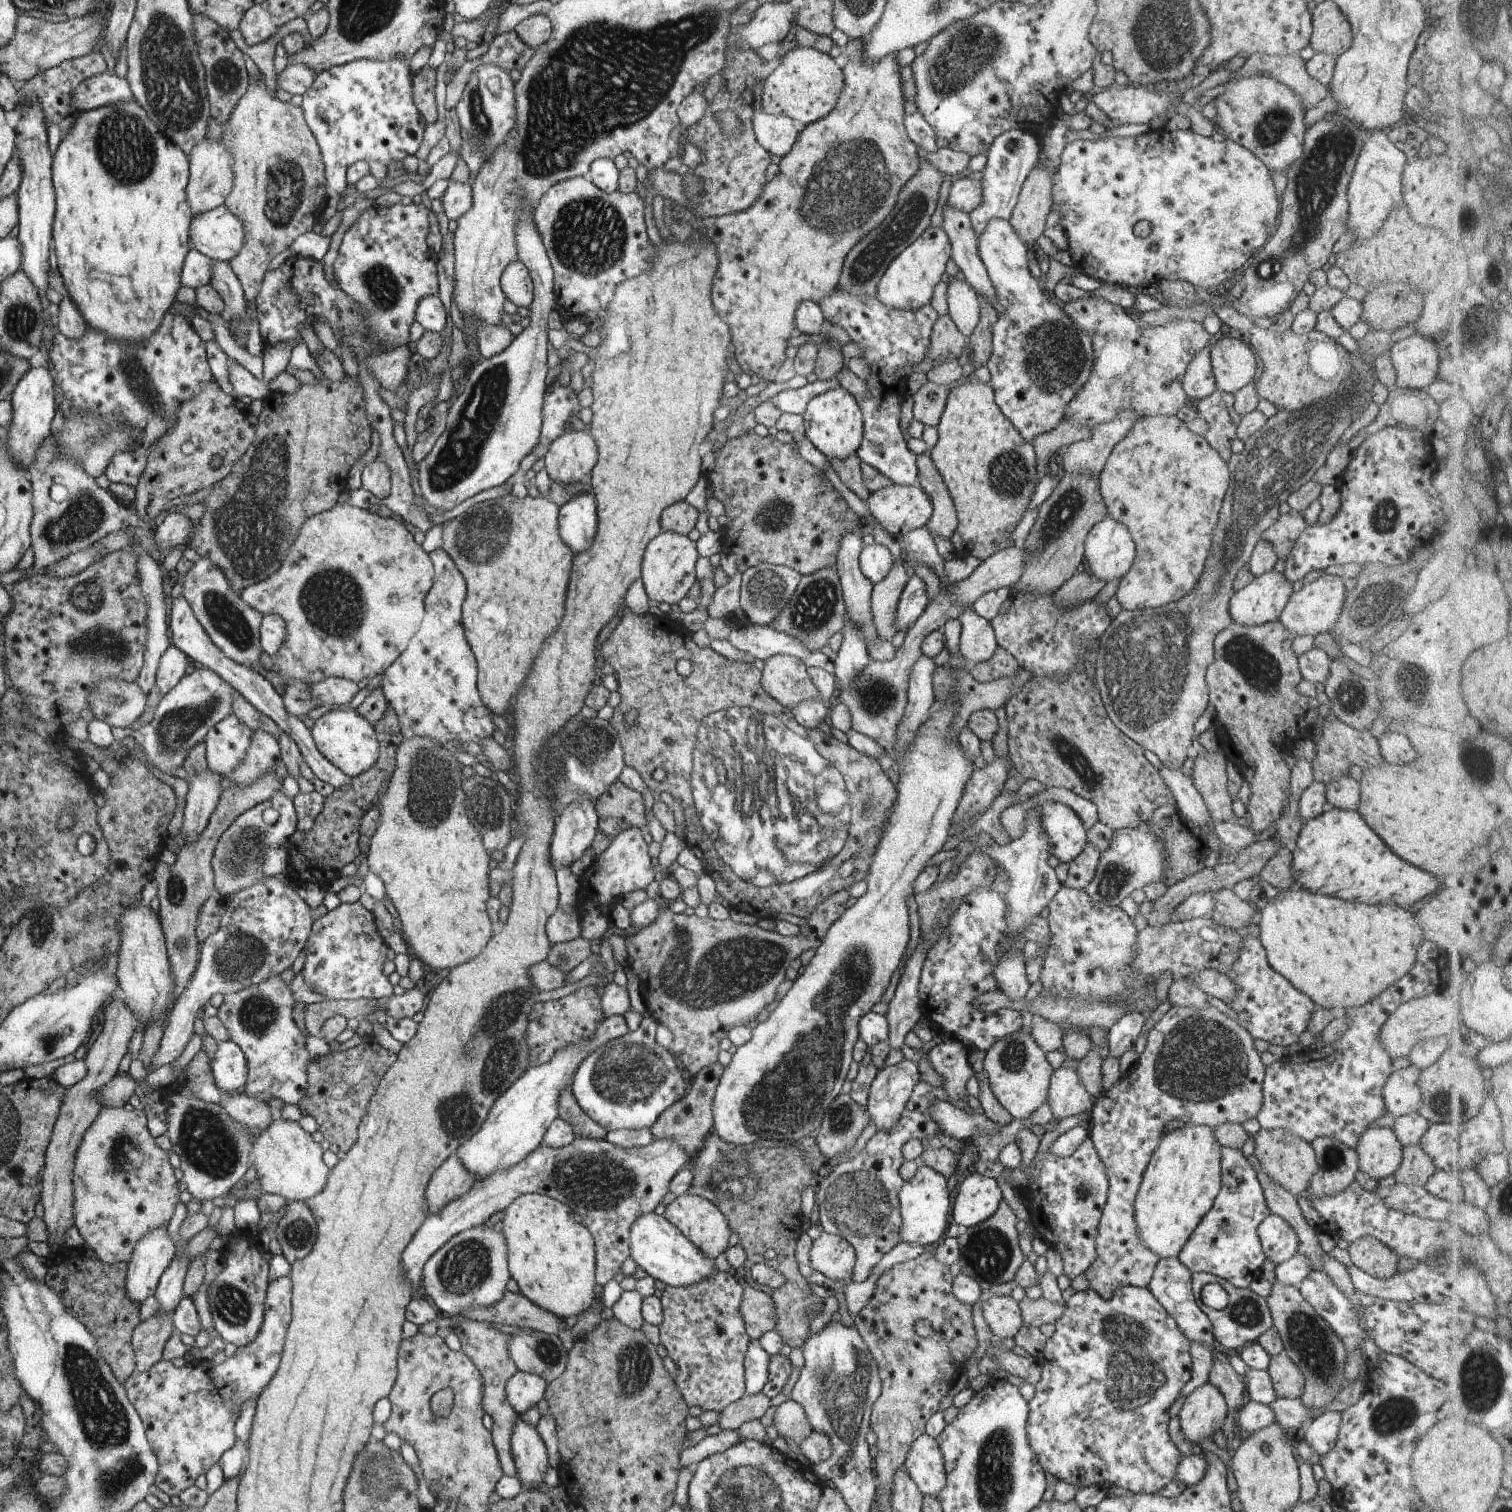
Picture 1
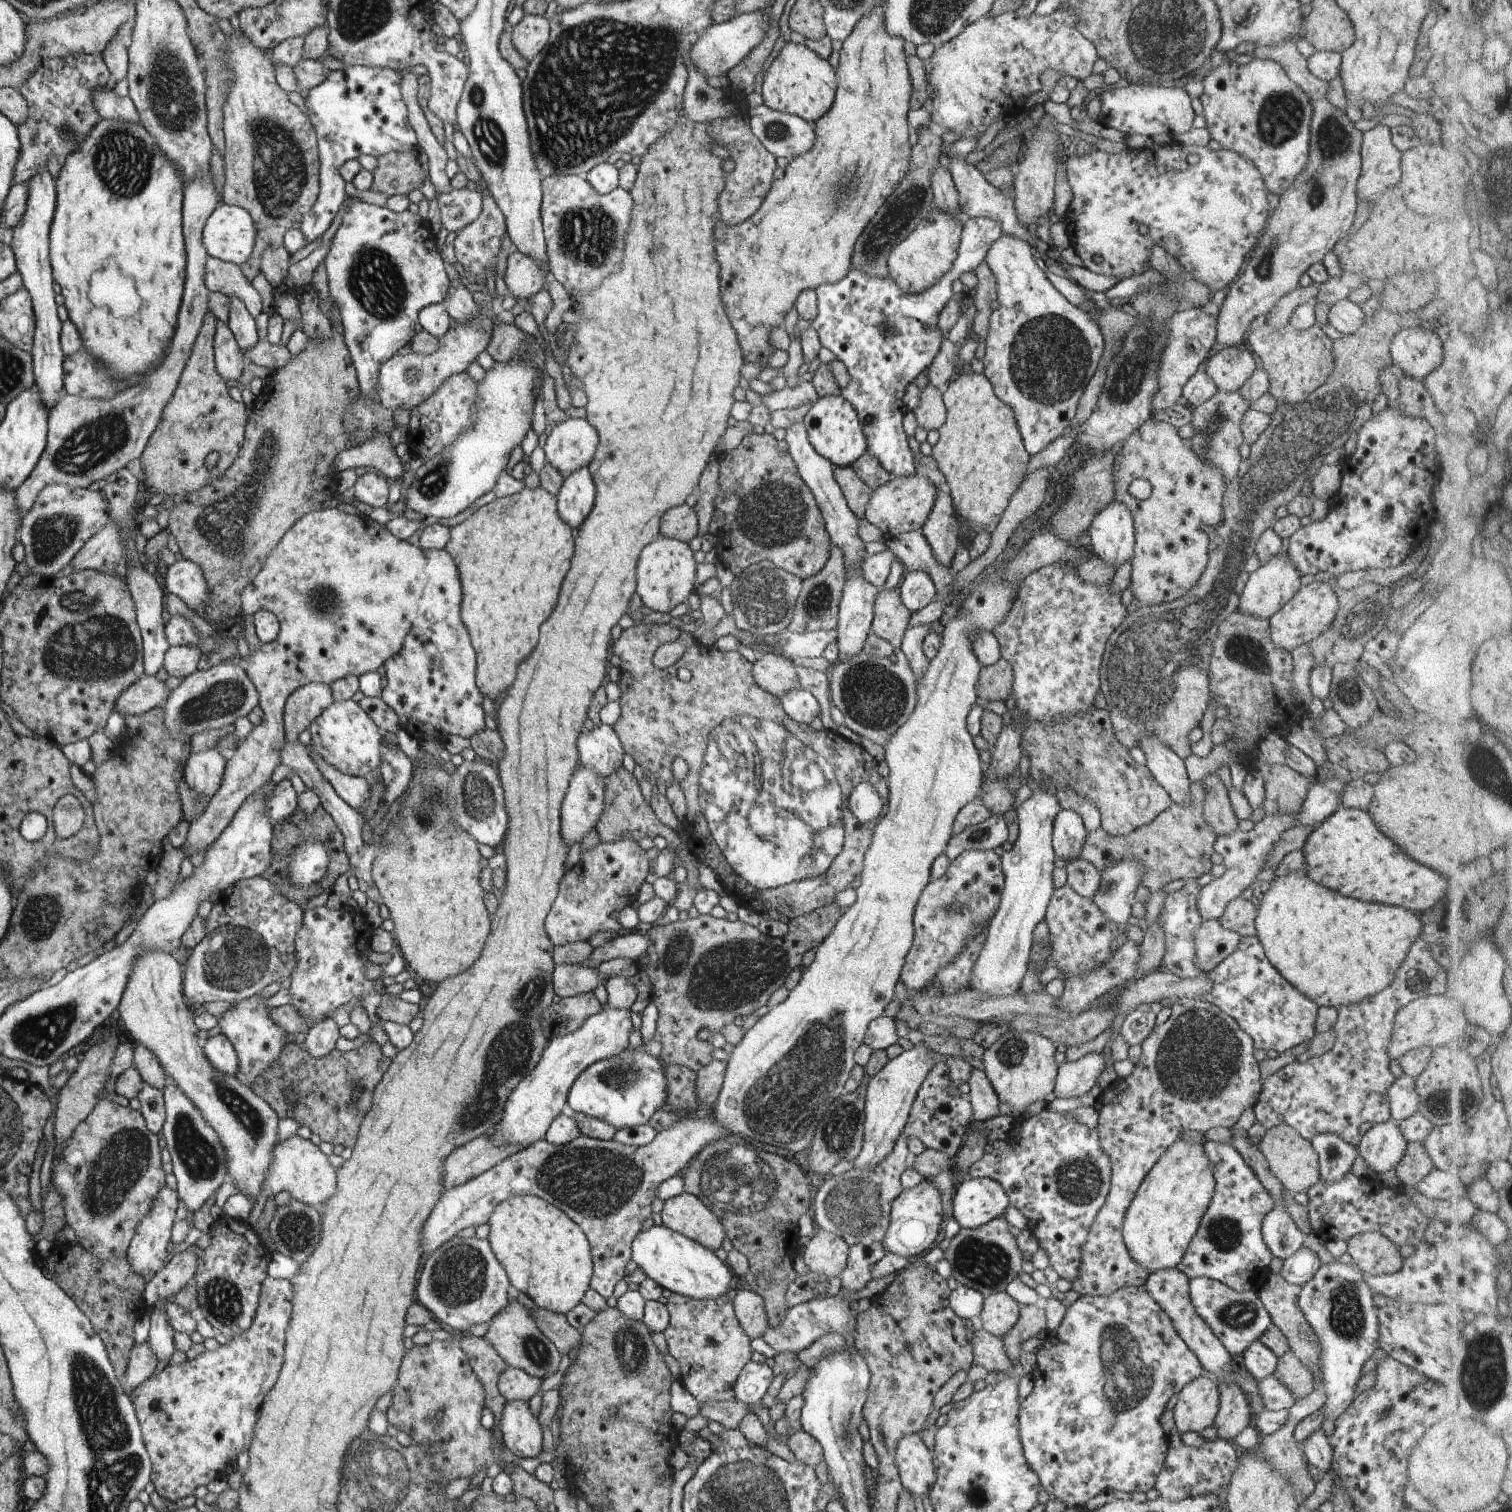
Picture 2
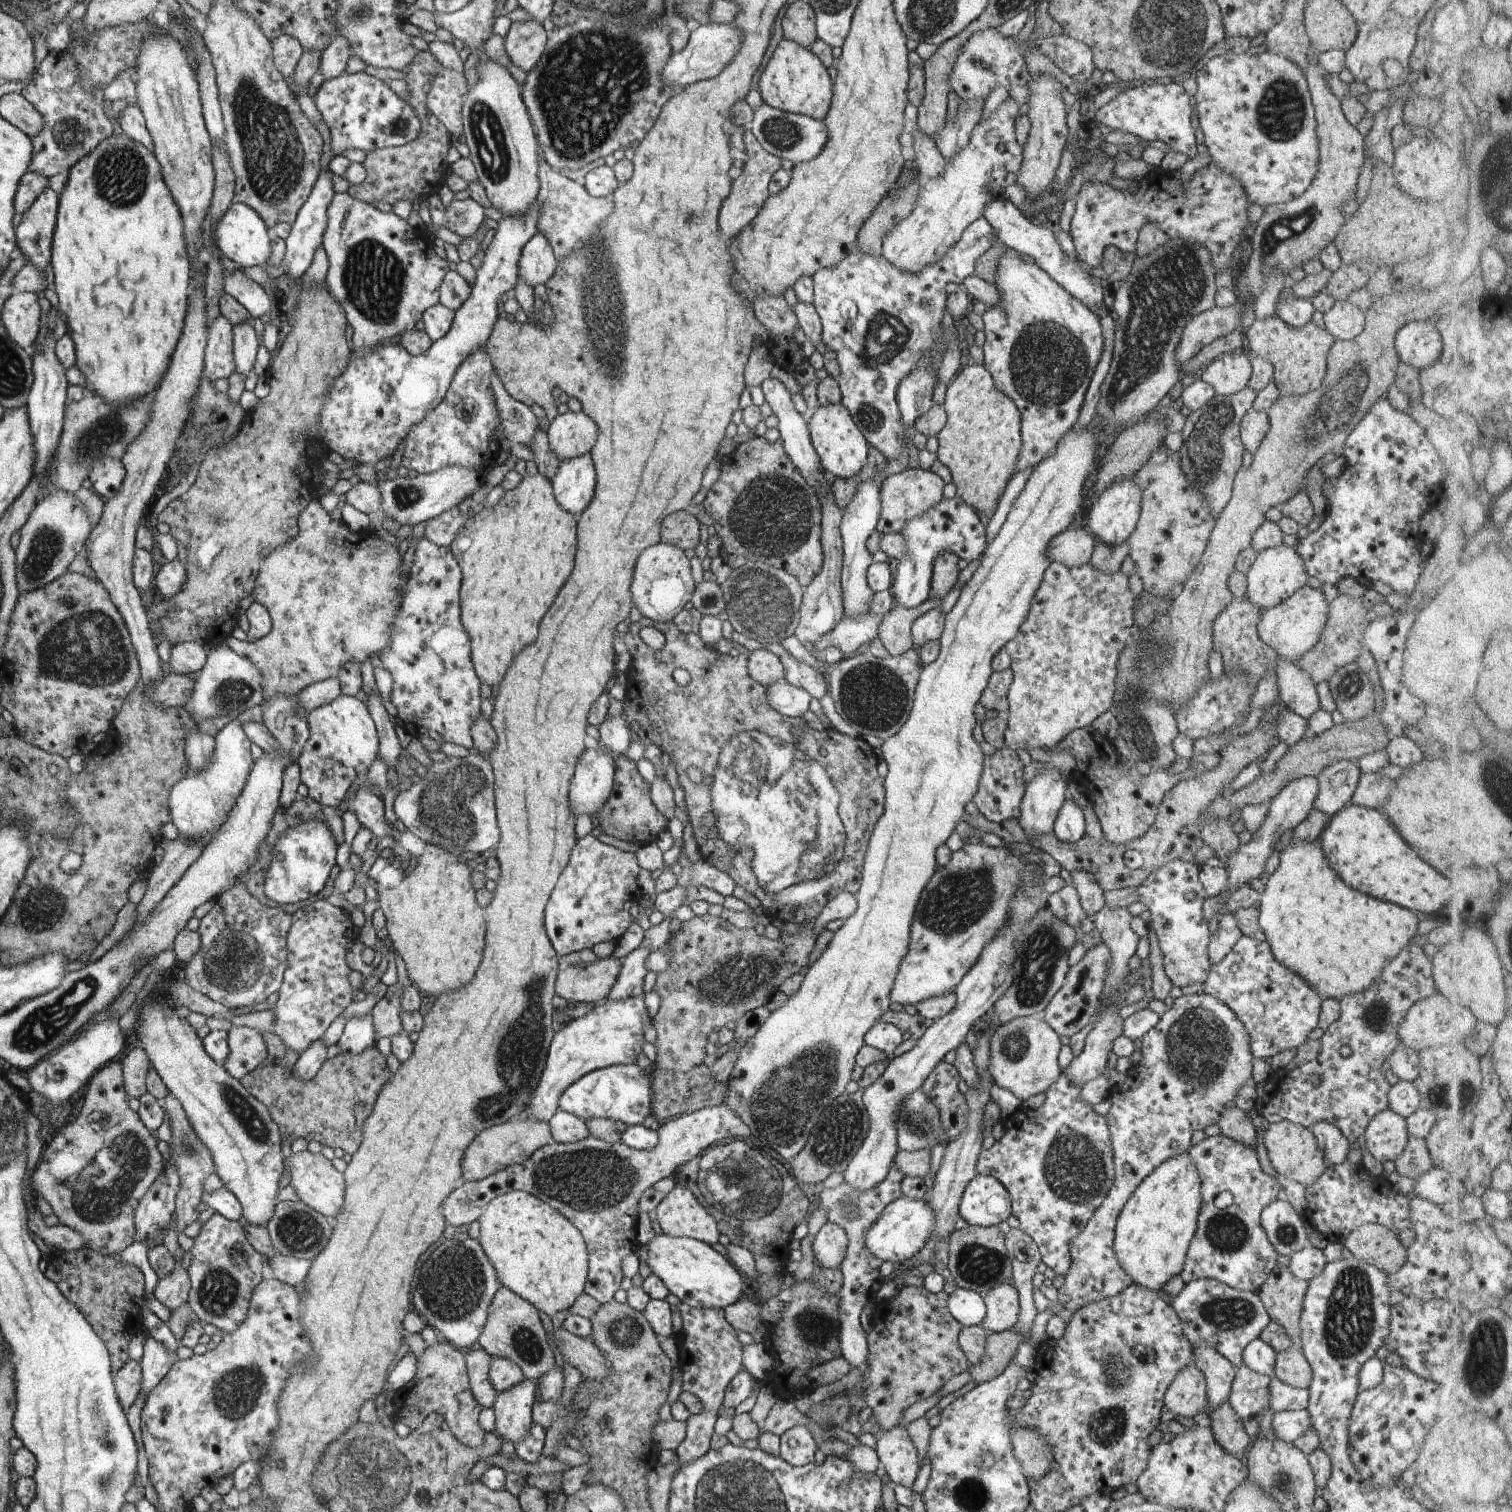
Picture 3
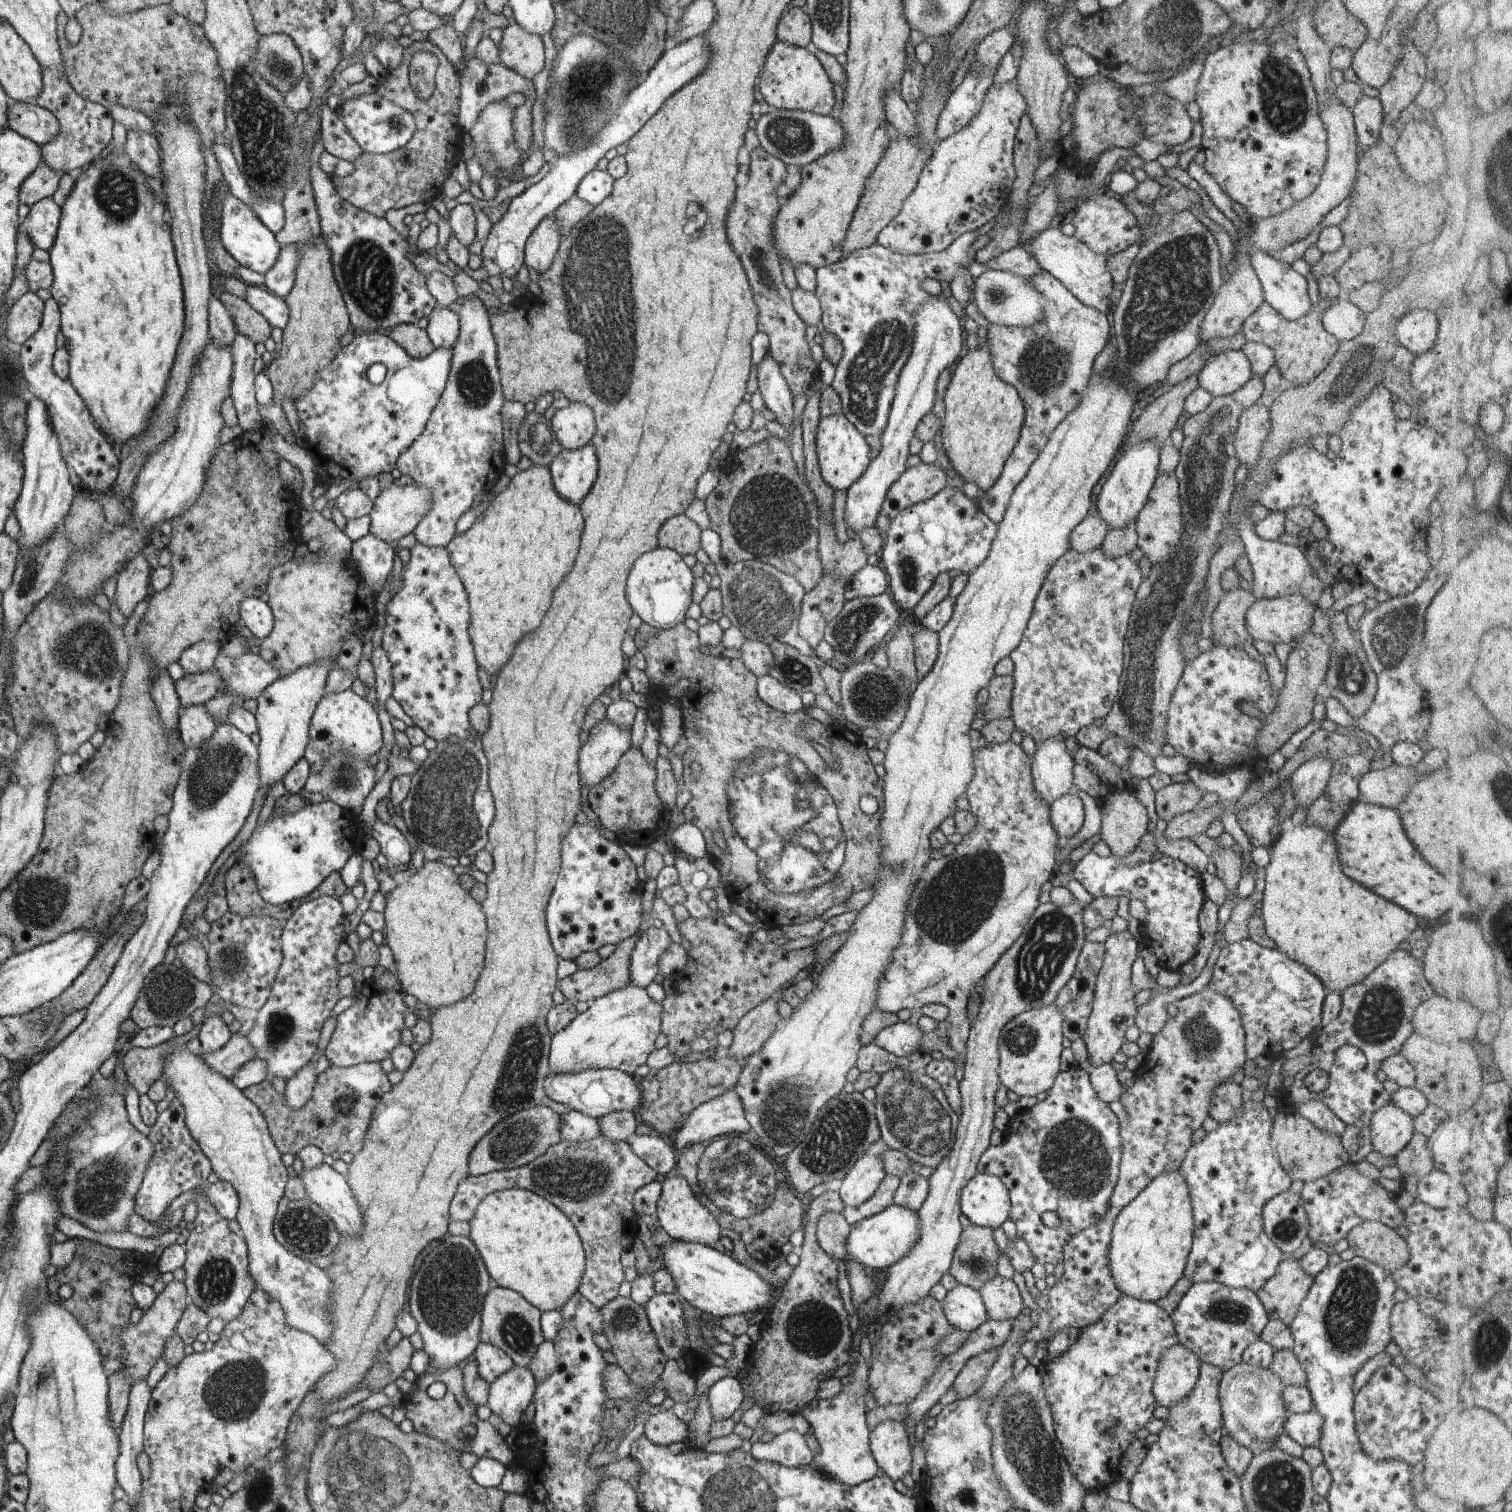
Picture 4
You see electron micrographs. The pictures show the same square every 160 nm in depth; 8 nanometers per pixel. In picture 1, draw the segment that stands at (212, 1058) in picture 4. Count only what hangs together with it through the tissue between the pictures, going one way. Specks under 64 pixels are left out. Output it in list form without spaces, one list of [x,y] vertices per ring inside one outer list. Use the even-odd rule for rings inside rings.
[[[272,975],[257,985],[250,985],[234,993],[223,995],[223,1003],[218,1008],[218,1018],[228,1029],[230,1040],[234,1041],[247,1058],[248,1076],[245,1094],[250,1098],[268,1103],[273,1099],[280,1099],[286,1104],[299,1104],[307,1094],[309,1088],[308,1065],[310,1054],[306,1050],[306,1034],[294,1022],[292,1009],[296,1002],[292,997],[290,986],[280,975]]]

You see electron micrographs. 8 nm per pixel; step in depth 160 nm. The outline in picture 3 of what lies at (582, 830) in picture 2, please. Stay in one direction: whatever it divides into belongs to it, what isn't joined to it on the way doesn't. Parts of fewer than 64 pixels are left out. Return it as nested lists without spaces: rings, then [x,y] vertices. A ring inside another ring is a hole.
[[[593,744],[579,758],[569,794],[572,814],[596,816],[603,808],[612,794],[615,760],[610,753]]]

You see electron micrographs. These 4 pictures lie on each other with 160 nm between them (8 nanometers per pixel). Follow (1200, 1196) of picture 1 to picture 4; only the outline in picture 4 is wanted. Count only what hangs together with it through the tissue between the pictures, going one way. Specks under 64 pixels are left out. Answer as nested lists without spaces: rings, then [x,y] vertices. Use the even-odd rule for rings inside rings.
[[[1179,1170],[1156,1176],[1116,1216],[1108,1250],[1108,1268],[1122,1295],[1142,1302],[1161,1301],[1185,1275],[1195,1225],[1190,1190]]]

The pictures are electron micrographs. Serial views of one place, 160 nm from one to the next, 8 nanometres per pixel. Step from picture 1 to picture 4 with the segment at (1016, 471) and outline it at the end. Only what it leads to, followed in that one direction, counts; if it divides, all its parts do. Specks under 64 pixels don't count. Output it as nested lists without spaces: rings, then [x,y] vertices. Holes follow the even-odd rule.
[[[980,340],[976,348],[960,358],[943,399],[946,409],[941,433],[944,452],[964,482],[974,482],[983,495],[1000,477],[1026,419],[1026,408],[1016,388],[1004,382],[994,371],[988,340]]]

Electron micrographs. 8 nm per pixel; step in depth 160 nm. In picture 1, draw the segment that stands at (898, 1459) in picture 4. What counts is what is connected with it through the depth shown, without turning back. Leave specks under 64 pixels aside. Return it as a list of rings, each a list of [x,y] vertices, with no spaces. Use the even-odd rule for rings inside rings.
[[[926,1432],[912,1443],[904,1464],[924,1496],[936,1497],[946,1486],[947,1474],[940,1445]]]

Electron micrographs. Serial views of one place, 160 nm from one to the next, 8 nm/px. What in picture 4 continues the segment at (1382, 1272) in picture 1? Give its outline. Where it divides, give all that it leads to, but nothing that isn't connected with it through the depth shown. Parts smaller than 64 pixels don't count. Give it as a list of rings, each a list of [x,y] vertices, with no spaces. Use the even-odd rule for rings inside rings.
[[[1364,1221],[1350,1230],[1347,1240],[1354,1255],[1388,1271],[1401,1269],[1411,1256],[1407,1241],[1382,1222]]]

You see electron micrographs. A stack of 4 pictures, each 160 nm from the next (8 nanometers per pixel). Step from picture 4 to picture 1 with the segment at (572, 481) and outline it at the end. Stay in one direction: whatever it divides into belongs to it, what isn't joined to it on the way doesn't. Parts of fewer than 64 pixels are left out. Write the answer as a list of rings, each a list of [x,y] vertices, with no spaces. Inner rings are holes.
[[[582,493],[560,507],[560,536],[577,555],[588,550],[598,530],[595,495]]]

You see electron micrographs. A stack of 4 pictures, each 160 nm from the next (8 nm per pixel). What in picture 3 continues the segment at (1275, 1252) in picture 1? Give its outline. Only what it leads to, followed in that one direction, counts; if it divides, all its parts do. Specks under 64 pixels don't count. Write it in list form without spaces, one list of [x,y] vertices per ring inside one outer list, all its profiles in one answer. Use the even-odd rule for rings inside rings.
[[[1283,1196],[1264,1208],[1261,1225],[1278,1254],[1291,1257],[1310,1245],[1304,1219]]]

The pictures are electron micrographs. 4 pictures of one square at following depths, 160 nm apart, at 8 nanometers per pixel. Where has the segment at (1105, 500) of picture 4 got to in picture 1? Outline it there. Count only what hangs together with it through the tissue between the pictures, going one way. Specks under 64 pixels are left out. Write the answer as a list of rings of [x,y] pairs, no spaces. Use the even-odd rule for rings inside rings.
[[[1107,514],[1085,538],[1085,553],[1090,572],[1104,584],[1119,581],[1136,557],[1129,530]]]

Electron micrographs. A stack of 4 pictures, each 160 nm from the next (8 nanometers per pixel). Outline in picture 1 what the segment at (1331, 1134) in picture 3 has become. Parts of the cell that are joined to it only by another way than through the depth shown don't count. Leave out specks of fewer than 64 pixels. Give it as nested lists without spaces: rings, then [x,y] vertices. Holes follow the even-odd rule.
[[[1318,1137],[1311,1145],[1319,1170],[1303,1195],[1312,1202],[1312,1199],[1333,1197],[1346,1190],[1355,1181],[1360,1166],[1356,1150],[1335,1138]]]

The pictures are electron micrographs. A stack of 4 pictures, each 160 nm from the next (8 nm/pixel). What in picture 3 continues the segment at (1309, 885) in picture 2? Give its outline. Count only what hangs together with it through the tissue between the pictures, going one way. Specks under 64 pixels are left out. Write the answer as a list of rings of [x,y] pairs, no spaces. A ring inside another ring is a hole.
[[[1289,838],[1280,852],[1280,866],[1268,878],[1260,898],[1259,925],[1273,957],[1301,976],[1322,998],[1336,999],[1370,988],[1388,963],[1421,932],[1421,915],[1394,903],[1362,894],[1344,884],[1314,843],[1294,843]]]

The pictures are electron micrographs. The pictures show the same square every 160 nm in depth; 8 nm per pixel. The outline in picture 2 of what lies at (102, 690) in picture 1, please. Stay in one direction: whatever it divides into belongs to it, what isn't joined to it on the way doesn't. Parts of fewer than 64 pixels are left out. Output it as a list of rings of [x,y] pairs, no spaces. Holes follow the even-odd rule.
[[[143,674],[134,684],[119,694],[115,702],[115,711],[121,716],[136,716],[162,706],[166,702],[170,691],[164,681],[155,676]]]

